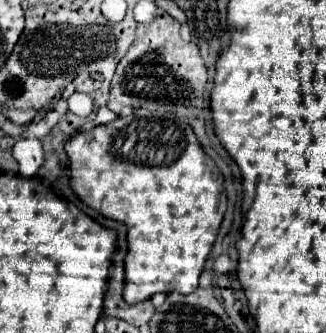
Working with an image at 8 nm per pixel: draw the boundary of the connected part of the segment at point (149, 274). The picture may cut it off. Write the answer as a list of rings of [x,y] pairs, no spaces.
[[[135,109],[129,117],[73,135],[65,143],[65,153],[69,157],[69,185],[73,193],[103,217],[127,225],[125,301],[141,303],[155,293],[193,293],[199,285],[205,259],[215,243],[227,197],[217,165],[197,143],[189,123],[173,115]]]

